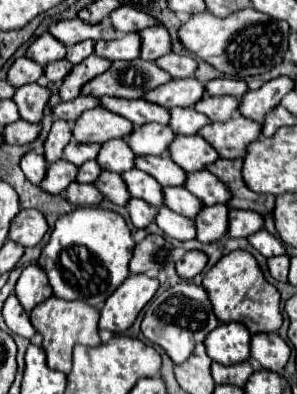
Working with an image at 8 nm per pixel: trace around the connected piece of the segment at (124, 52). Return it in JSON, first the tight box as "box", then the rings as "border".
{"box":[96,33,142,61],"border":[[[128,33],[128,35],[114,39],[114,41],[104,41],[104,39],[98,41],[96,43],[96,55],[104,57],[108,61],[118,61],[118,59],[132,61],[132,59],[140,57],[140,45],[142,45],[140,35]]]}

